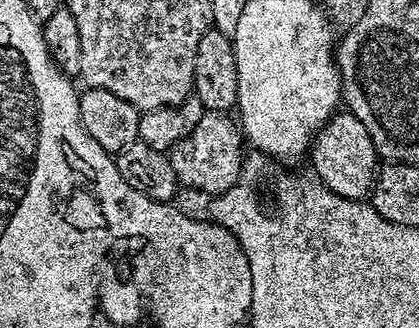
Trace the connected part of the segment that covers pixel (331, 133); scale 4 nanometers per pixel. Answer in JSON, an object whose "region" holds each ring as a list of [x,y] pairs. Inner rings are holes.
{"region":[[[349,110],[339,111],[330,117],[330,121],[318,130],[312,141],[308,160],[314,163],[313,175],[317,176],[326,187],[344,198],[365,201],[371,195],[380,167],[380,157],[374,148],[364,122],[356,118]]]}

